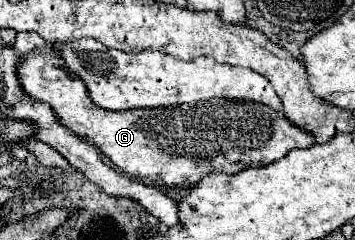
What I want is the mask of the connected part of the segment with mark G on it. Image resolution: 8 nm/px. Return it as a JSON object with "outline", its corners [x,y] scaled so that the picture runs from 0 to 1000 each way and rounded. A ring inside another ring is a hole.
{"outline":[[[104,200],[65,233],[54,267],[54,333],[65,350],[65,375],[93,400],[99,417],[144,433],[155,483],[166,483],[166,508],[177,508],[189,533],[200,533],[211,558],[239,567],[256,583],[307,667],[346,708],[358,733],[403,742],[448,783],[538,783],[555,767],[572,733],[589,717],[639,717],[662,725],[707,692],[752,692],[786,658],[797,658],[808,633],[831,617],[865,617],[882,608],[882,567],[854,550],[848,533],[808,517],[803,483],[780,475],[758,442],[696,425],[696,417],[639,417],[639,408],[606,408],[606,417],[566,417],[555,442],[515,433],[515,442],[459,442],[459,450],[386,450],[386,458],[352,458],[352,467],[313,467],[268,442],[245,392],[245,367],[234,333],[206,317],[183,250],[144,200]]]}

